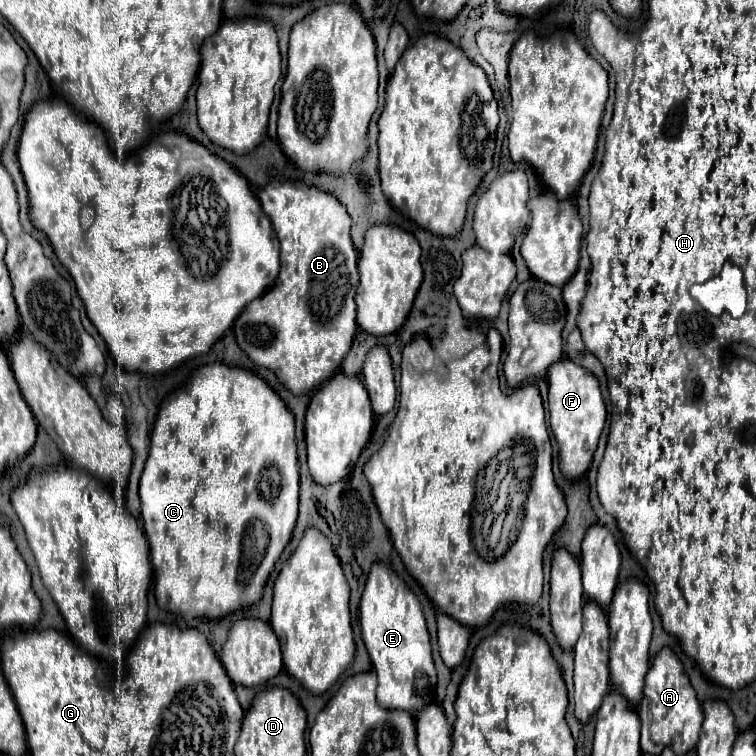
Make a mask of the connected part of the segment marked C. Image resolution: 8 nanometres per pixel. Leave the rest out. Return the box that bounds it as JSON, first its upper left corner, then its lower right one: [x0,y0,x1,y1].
[139,362,299,620]

